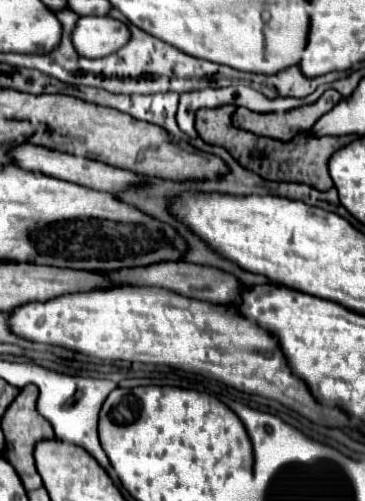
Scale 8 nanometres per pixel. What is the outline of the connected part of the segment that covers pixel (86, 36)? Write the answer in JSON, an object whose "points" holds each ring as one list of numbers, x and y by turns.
{"points":[[81,17,71,33,75,51,97,59,119,51,129,41,129,29,111,17]]}

